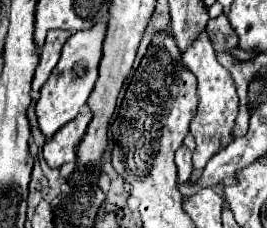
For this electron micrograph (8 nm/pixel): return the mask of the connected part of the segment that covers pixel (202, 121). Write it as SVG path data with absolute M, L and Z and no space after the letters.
M203 32L193 42L193 46L183 52L181 64L187 66L197 76L197 84L199 84L199 98L201 100L199 100L199 108L197 108L195 118L191 120L191 134L195 136L195 142L197 142L197 150L193 152L193 166L197 170L201 170L213 154L217 154L219 150L223 150L223 146L227 146L235 140L233 128L235 128L235 118L239 112L239 96L237 96L235 82L233 82L231 74L219 64L217 54L207 38L207 32Z

